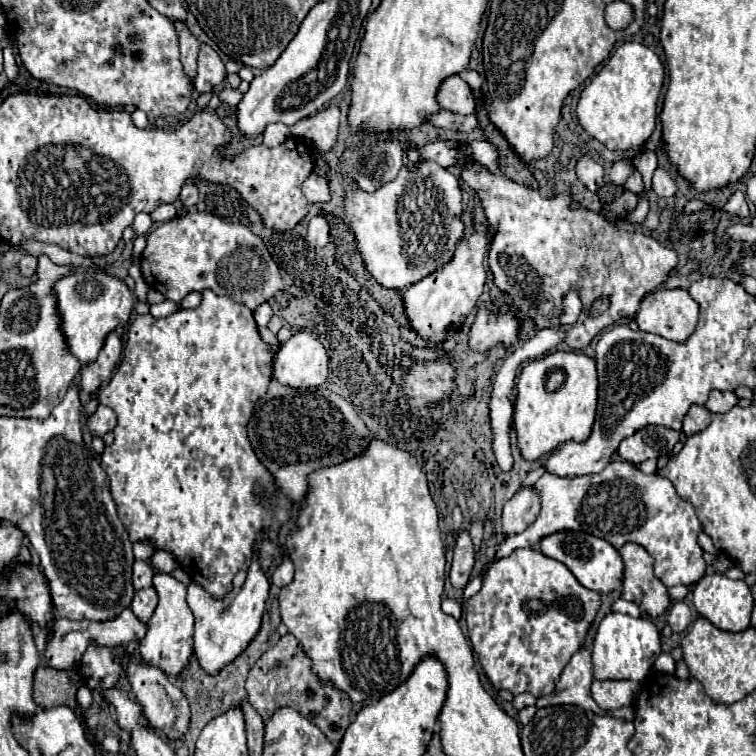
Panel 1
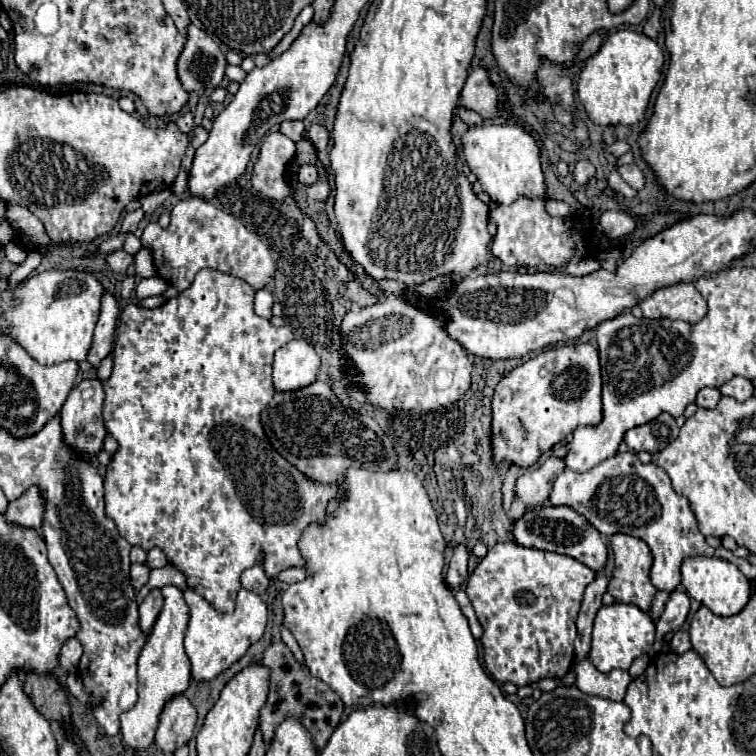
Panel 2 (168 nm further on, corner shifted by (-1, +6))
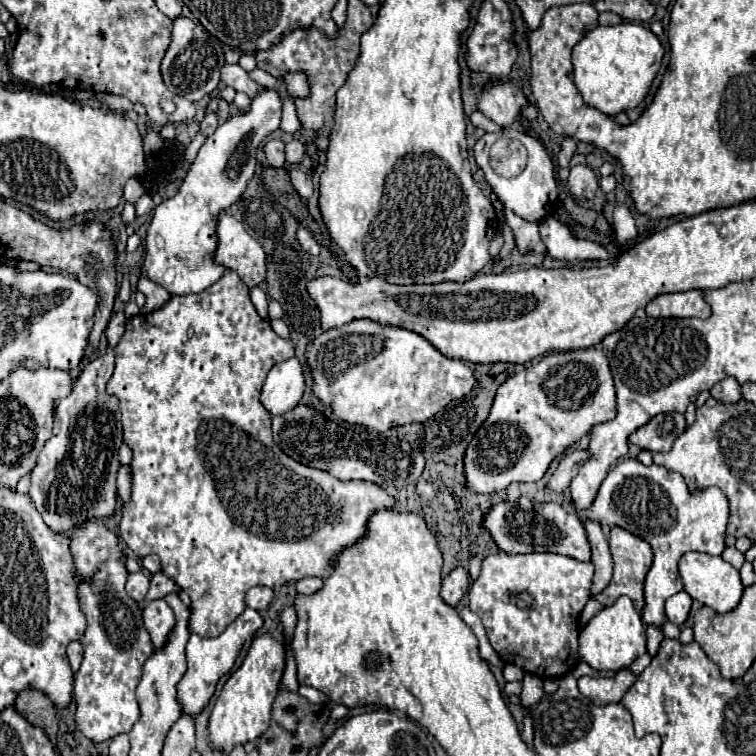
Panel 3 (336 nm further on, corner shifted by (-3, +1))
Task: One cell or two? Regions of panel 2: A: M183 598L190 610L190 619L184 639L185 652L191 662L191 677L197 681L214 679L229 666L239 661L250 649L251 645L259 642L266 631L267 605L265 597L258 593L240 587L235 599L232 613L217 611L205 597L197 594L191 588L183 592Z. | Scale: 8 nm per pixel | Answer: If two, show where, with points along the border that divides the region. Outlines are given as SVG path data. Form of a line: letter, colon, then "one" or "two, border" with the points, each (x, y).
A: one

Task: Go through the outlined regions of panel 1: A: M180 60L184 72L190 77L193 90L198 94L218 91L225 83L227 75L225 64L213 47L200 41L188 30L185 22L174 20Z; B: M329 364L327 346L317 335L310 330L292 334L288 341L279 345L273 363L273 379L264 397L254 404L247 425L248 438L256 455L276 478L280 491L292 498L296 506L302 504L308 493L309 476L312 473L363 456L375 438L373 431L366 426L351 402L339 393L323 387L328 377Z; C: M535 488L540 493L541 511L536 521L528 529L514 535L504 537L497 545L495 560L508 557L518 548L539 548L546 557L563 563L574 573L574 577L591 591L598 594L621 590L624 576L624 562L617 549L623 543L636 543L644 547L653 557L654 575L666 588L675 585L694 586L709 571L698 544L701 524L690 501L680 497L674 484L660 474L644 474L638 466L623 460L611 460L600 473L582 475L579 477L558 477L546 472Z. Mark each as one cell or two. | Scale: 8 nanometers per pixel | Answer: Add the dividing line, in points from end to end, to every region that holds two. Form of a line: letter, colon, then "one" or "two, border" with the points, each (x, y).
A: two, border (200, 44), (196, 54), (195, 74), (192, 80)
B: two, border (273, 379), (275, 378), (282, 384), (293, 388), (322, 386)
C: two, border (537, 547), (537, 542), (546, 534), (557, 530), (579, 530), (602, 537), (616, 550)

